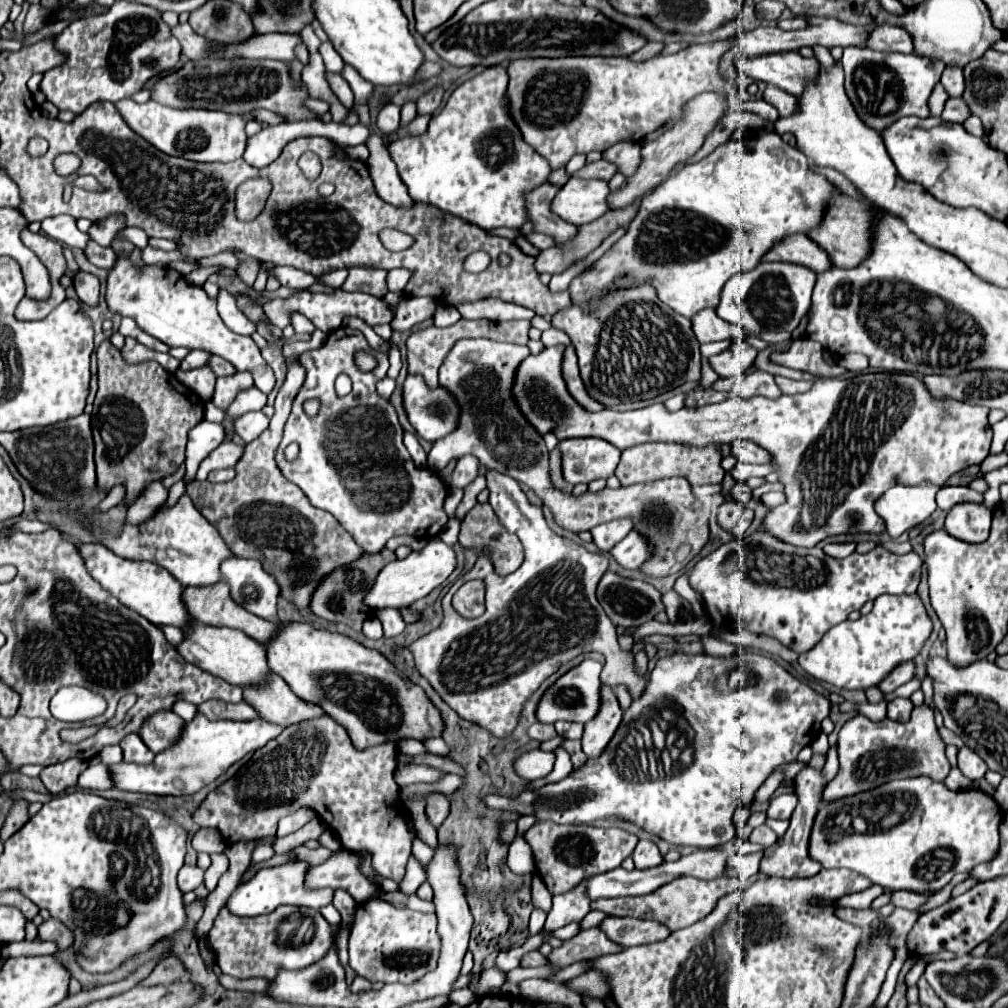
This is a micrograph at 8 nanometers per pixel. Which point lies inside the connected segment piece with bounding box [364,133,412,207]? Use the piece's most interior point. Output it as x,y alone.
382,170

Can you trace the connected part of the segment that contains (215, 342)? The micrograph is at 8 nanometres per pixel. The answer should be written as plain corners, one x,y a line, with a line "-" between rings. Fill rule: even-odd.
134,249
130,255
122,255
116,259
106,281
106,303
112,313
134,319
142,331
160,339
162,343
170,347
204,349
208,353
220,355
238,371
252,371
254,385
258,389
262,389
264,393
272,391
276,377
262,359
260,349
250,337
238,335
224,325
216,311
216,299
208,297
202,287
190,285
184,275
174,269
146,265
142,261
140,249
-
144,305
148,307
144,309

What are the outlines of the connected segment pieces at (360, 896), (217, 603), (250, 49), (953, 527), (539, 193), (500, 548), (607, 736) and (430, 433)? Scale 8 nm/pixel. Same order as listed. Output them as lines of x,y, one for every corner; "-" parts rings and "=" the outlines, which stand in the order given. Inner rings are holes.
340,849
322,865
314,865
310,869
306,877
306,885
310,889
322,889
322,887
344,889
354,897
356,903
362,903
372,895
378,895
378,891
364,877
360,865
362,865
360,853
=
220,581
210,585
210,587
186,587
182,591
182,601
186,605
186,611
190,615
194,615
196,621
206,623
206,625
214,625
214,627
234,627
234,629
240,629
240,631
244,631
248,637
252,637
258,643
266,643
278,631
276,623
270,623
270,621
266,621
262,617
256,617
256,615
250,615
246,609
238,607
238,603
234,603
230,599
226,583
220,583
=
268,33
268,35
256,35
246,43
238,43
234,47
226,47
226,57
238,57
238,55
250,55
250,57
270,57
278,61
292,61
294,59
294,47
302,39
298,35
288,33
=
962,503
946,515
944,531
964,543
984,543
990,533
992,513
984,505
=
550,181
542,183
540,187
528,191
526,197
526,213
528,221
534,225
534,231
548,233
556,239
558,245
568,243
576,235
576,227
558,219
558,215
550,213
550,199
560,191
560,185
552,185
=
476,503
476,505
466,513
466,517
462,519
462,525
460,525
458,541
460,541
460,545
462,545
464,549
476,551
478,557
482,557
482,555
484,555
484,549
488,549
486,553
490,553
490,561
492,561
494,571
496,571
498,575
510,575
510,573
516,571
516,569
522,565
522,561
524,561
522,543
516,539
516,535
508,533
508,531
500,525
496,513
492,511
492,507
490,507
488,503
484,503
484,505
482,505
482,503
=
602,685
600,687
600,709
590,723
584,723
582,749
588,755
588,759
598,757
600,751
604,751
606,743
612,739
620,721
622,721
622,709
618,705
614,689
610,689
608,685
=
408,375
402,385
402,403
410,425
418,437
429,442
442,439
458,425
458,411
454,397
442,389
428,389
418,375

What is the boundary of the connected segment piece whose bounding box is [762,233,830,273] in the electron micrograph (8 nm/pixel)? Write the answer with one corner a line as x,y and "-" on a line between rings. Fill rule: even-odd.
794,233
784,239
780,239
764,257
762,261
788,261
798,263
804,267
810,267
816,273
822,273
830,269
828,255
816,247
814,241
810,241
806,235

